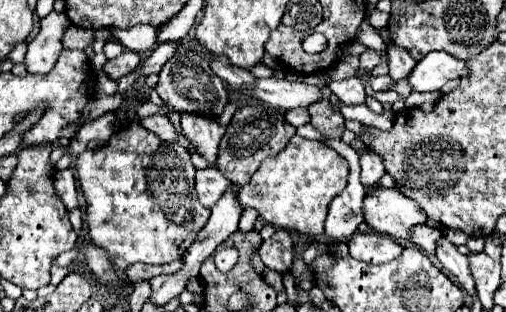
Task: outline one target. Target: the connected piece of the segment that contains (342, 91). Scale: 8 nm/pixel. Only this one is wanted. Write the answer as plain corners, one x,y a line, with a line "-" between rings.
346,78
346,80
336,80
330,84
330,90
344,100
344,104
362,104
366,100
364,84
358,78

